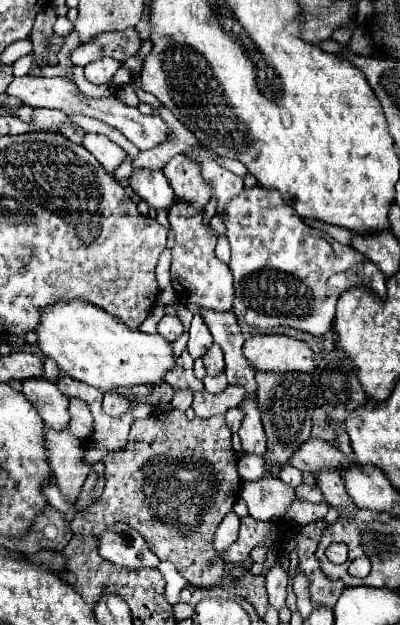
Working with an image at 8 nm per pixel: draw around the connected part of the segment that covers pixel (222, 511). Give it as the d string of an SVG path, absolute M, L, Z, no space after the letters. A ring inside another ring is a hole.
M170 410L136 420L130 428L128 444L122 450L108 452L104 456L104 494L92 506L80 510L74 516L72 532L100 536L100 532L106 532L112 524L126 522L140 532L140 536L160 560L174 562L178 572L192 586L208 588L220 584L224 562L218 558L212 540L218 524L232 510L242 488L242 480L238 476L238 456L230 440L232 432L226 426L222 414L206 420L198 416L194 420L188 420L182 410Z

